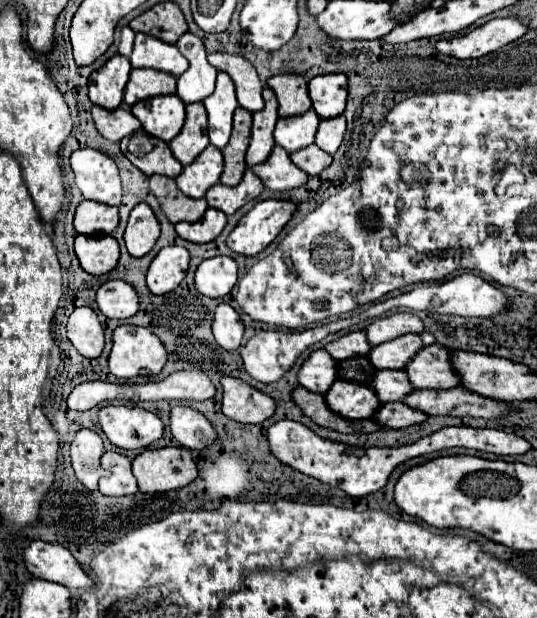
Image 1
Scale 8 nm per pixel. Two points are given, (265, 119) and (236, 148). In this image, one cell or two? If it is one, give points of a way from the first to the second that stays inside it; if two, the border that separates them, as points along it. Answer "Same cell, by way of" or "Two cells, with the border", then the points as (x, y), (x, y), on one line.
Two cells, with the border (249, 167), (246, 164), (246, 154), (250, 143), (253, 113)

